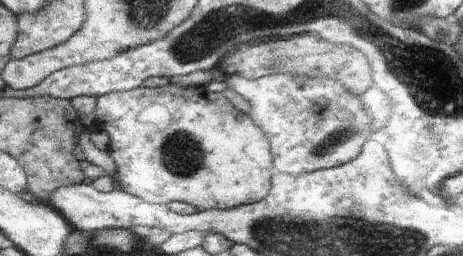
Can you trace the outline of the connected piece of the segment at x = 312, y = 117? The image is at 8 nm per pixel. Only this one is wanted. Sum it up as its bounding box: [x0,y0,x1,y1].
[226,73,373,176]

